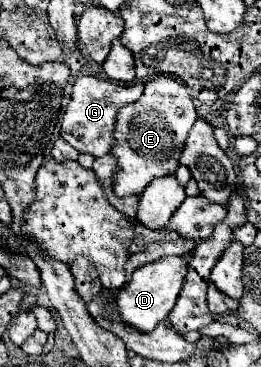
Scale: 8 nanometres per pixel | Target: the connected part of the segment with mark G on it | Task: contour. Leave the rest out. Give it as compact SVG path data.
M77 77L73 89L71 89L71 101L65 109L63 123L61 123L61 137L73 145L79 153L91 153L95 157L101 157L111 151L113 145L113 133L115 133L115 117L121 107L135 103L143 93L145 83L113 83L107 79L97 77Z

